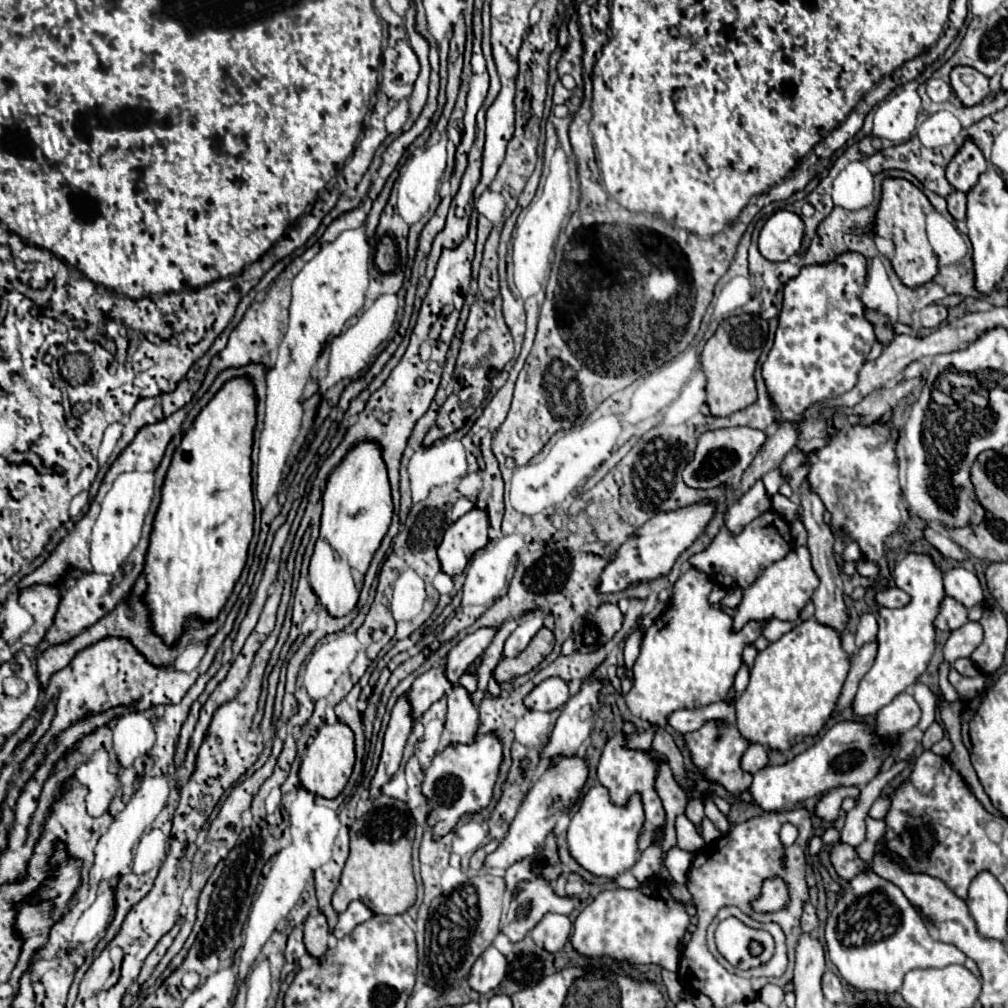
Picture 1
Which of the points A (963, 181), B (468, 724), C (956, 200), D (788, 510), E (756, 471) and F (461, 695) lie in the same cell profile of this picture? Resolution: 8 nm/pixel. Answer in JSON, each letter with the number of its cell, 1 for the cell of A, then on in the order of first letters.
{"A":1,"B":2,"C":3,"D":4,"E":5,"F":2}

